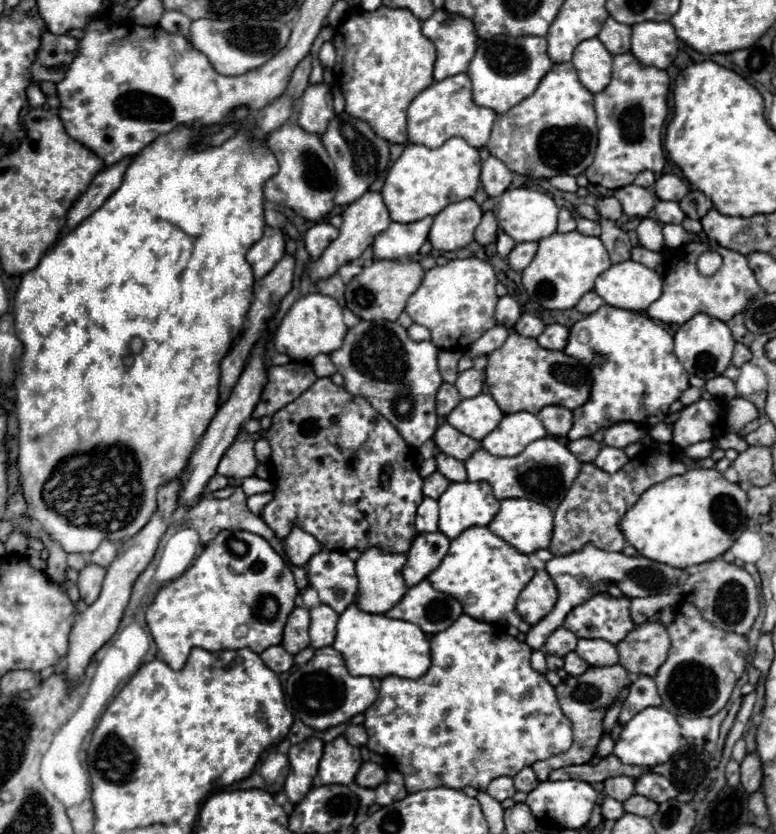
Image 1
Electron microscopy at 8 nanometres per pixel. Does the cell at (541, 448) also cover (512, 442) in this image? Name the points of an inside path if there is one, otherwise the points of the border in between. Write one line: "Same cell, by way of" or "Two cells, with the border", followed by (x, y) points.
Two cells, with the border (481, 446), (492, 455), (511, 457), (522, 453), (536, 439), (542, 439), (542, 437), (548, 435)

